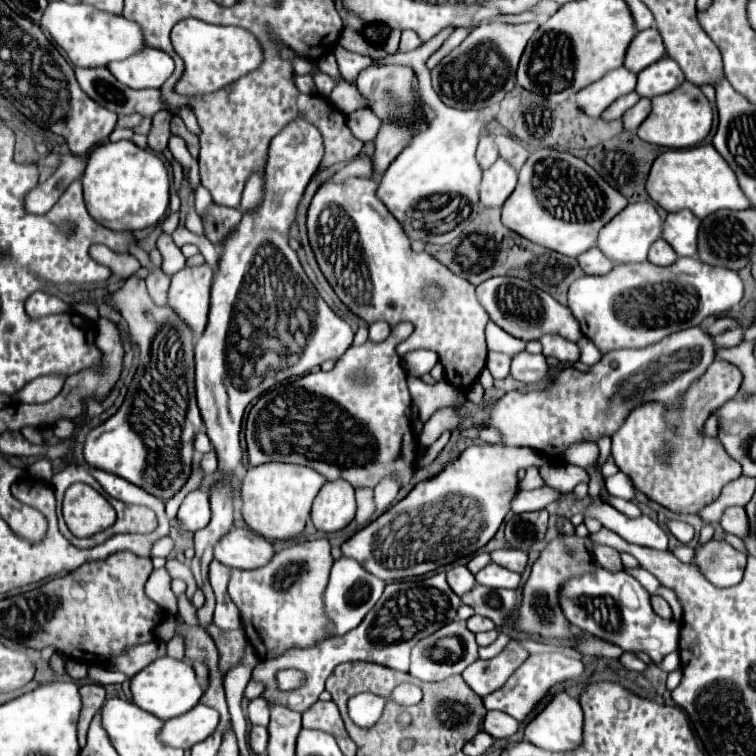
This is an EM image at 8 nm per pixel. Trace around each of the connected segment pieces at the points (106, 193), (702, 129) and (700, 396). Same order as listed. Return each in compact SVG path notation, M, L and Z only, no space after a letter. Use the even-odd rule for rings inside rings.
M131 140L97 146L83 172L83 198L89 214L109 230L143 230L159 224L169 208L169 170L151 150L135 146Z
M685 82L677 90L653 98L653 110L651 110L649 118L639 126L637 134L645 142L651 142L657 146L691 148L691 146L699 144L711 132L711 124L713 124L711 102L705 98L705 94L699 90L699 86Z
M715 360L691 386L683 392L683 404L679 408L679 428L667 424L667 406L663 402L643 402L629 412L621 430L611 440L611 456L615 464L625 472L637 490L649 500L679 514L697 514L699 508L711 504L721 488L741 476L741 466L727 456L719 440L703 434L703 424L711 416L711 410L733 398L743 382L743 374L737 366ZM671 444L671 454L661 458L661 450Z

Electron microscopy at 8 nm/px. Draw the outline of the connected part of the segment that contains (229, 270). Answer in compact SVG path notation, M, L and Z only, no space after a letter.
M301 116L289 122L269 144L263 200L255 210L243 212L241 222L219 246L209 324L195 344L195 388L201 418L225 480L235 476L243 460L239 432L249 402L275 380L303 376L325 360L337 360L353 342L351 326L319 296L297 252L289 246L291 224L323 154L323 136L311 122Z

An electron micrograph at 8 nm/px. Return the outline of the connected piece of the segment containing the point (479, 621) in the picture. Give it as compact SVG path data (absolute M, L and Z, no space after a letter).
M471 616L467 620L467 628L477 634L477 632L489 632L489 630L493 630L495 624L489 618L483 618L483 616Z

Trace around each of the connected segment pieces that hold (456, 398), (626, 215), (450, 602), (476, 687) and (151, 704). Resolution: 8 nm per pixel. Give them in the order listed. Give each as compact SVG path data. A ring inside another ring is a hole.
M408 376L407 382L412 401L419 408L417 420L421 422L421 426L439 408L447 408L447 406L463 408L465 406L465 392L457 390L457 386L453 386L447 378L443 378L441 382L433 386L426 386L420 378L414 376Z
M635 202L629 204L625 210L621 210L621 214L617 214L607 226L603 226L603 230L599 232L597 246L615 264L645 262L651 244L661 236L661 230L663 230L663 222L657 212L657 206L653 202Z
M445 572L391 582L385 586L385 592L379 598L379 602L369 610L365 620L355 630L351 630L351 634L345 634L343 638L327 638L309 648L291 648L273 660L261 660L253 670L253 678L267 684L263 692L265 700L269 702L285 700L283 706L295 712L305 712L309 706L313 706L319 700L319 694L325 690L325 682L333 674L335 666L343 662L371 660L371 662L377 662L393 670L409 672L411 648L421 638L427 638L435 630L445 626L447 622L455 620L459 606L461 606L461 598L449 588ZM281 668L295 668L295 670L305 672L307 684L295 690L289 690L285 696L279 694L279 690L275 690L275 672Z
M511 640L507 648L491 658L491 660L475 660L471 666L463 670L463 680L469 684L473 692L477 692L481 698L499 690L513 672L527 660L527 652L519 646L517 640Z
M163 656L151 662L149 666L145 666L141 672L137 672L131 678L131 694L133 694L133 702L141 710L155 714L161 720L171 720L175 716L189 712L195 704L199 704L203 696L203 688L199 686L193 664L189 660L175 660L175 658Z

